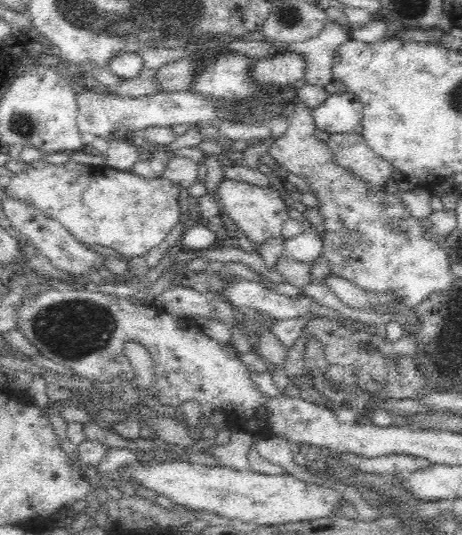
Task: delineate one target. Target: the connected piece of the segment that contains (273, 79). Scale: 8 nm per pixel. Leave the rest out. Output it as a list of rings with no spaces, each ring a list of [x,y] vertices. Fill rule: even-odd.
[[[283,51],[273,57],[253,60],[251,76],[257,84],[276,90],[291,86],[303,79],[306,74],[306,61],[299,54]]]

